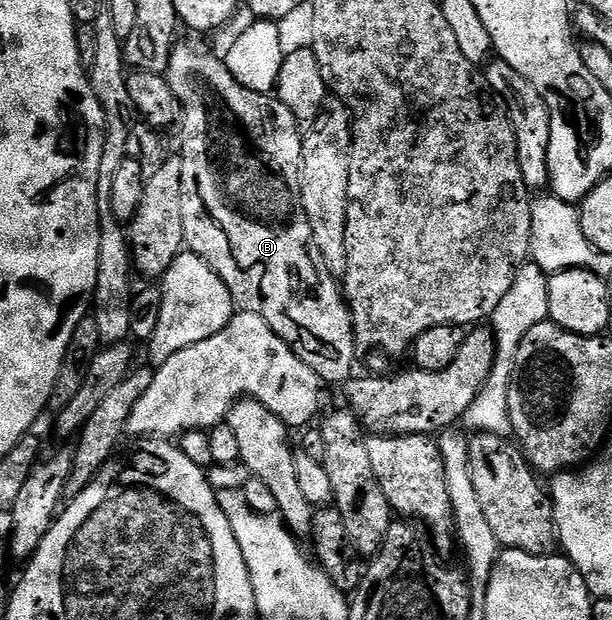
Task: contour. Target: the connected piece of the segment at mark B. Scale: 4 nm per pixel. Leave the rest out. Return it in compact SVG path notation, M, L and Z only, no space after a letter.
M183 42L176 43L175 47L171 50L169 66L165 75L181 109L181 125L183 124L183 149L181 149L183 161L181 162L181 174L191 174L191 176L199 178L199 186L201 186L201 194L203 194L203 196L199 196L199 202L201 202L203 212L207 216L217 216L217 220L225 226L225 230L227 230L227 234L229 234L229 238L233 242L233 248L199 248L194 253L203 259L220 276L221 281L228 287L229 294L232 295L236 309L252 312L261 318L265 318L267 325L297 353L301 358L301 362L308 364L319 375L320 381L327 383L328 380L329 383L336 384L336 386L342 385L344 382L352 379L353 376L351 367L355 364L355 356L357 357L355 331L353 330L353 322L351 321L351 309L345 299L342 287L330 275L320 271L316 261L313 259L310 222L300 207L299 166L302 162L303 137L300 125L297 123L295 116L279 101L278 95L268 94L266 91L258 92L257 90L247 89L230 73L226 64L219 56L217 58L211 52L202 52L201 49L194 48L191 44L183 44Z

